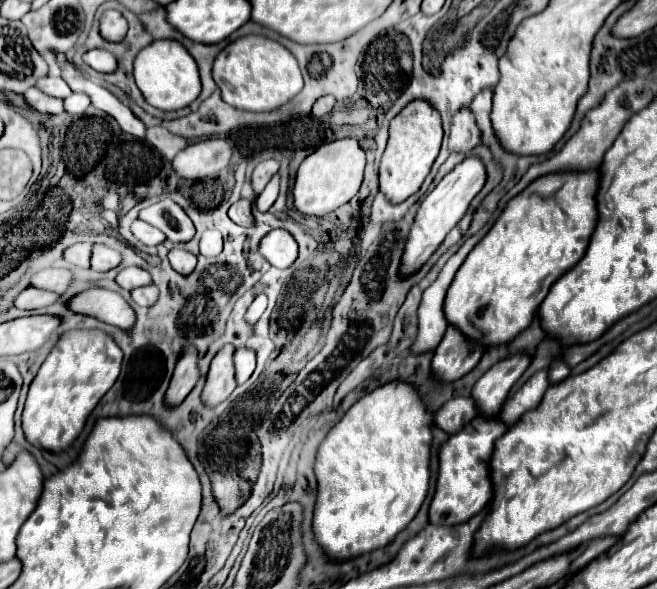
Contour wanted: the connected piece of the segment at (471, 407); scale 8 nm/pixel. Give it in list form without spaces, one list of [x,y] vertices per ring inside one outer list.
[[[456,397],[444,403],[434,413],[434,425],[448,435],[458,433],[466,423],[470,423],[478,415],[476,405],[470,397]]]

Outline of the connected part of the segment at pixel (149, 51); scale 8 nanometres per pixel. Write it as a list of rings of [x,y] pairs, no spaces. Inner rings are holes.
[[[154,41],[144,47],[134,59],[134,81],[144,99],[160,111],[178,111],[188,107],[200,95],[198,67],[190,53],[174,41]]]

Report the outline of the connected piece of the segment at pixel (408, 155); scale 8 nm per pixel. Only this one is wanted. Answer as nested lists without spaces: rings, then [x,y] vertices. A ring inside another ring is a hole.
[[[420,99],[408,103],[392,119],[388,147],[386,147],[380,167],[378,167],[380,191],[386,195],[386,199],[390,203],[394,203],[394,205],[402,203],[422,187],[426,175],[432,169],[432,163],[438,157],[438,151],[442,145],[442,135],[444,135],[444,131],[442,131],[442,121],[440,121],[438,111]]]

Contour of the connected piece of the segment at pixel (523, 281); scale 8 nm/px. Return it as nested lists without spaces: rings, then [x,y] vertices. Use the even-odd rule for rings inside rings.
[[[598,169],[580,175],[554,173],[536,179],[532,187],[528,185],[520,195],[510,199],[494,227],[470,251],[452,285],[448,287],[444,299],[444,317],[448,325],[460,327],[460,331],[464,331],[472,343],[484,343],[484,347],[510,343],[520,331],[524,331],[532,323],[534,311],[548,295],[552,283],[582,259],[596,227],[596,189]]]

